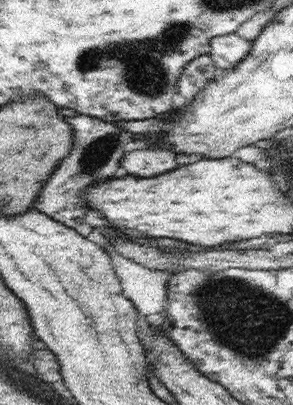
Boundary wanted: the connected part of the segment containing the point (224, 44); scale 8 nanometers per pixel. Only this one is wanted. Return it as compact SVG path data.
M234 32L225 36L213 37L210 40L209 55L216 69L221 72L228 67L239 65L251 51L251 45L249 40Z

